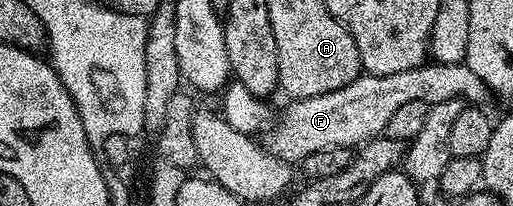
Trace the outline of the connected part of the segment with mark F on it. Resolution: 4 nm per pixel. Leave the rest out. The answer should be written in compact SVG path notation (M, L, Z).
M431 61L429 64L423 64L416 68L408 68L408 72L392 72L392 76L376 76L375 74L367 74L365 72L359 74L356 80L352 80L352 84L344 84L344 88L336 88L336 92L324 92L320 96L308 96L307 98L299 98L291 101L290 107L283 112L282 115L277 115L276 121L271 125L268 131L268 149L272 156L276 156L280 160L289 162L291 164L301 164L305 158L312 156L312 152L320 152L323 148L357 148L365 144L365 142L371 142L373 138L380 138L385 135L386 125L388 120L393 114L396 113L396 108L401 108L404 104L409 104L411 100L424 100L424 104L428 104L430 107L440 104L440 100L452 100L453 98L460 98L463 101L471 102L474 104L480 104L484 102L485 96L488 96L486 85L482 80L465 63L457 62L456 64L444 64L443 62Z

